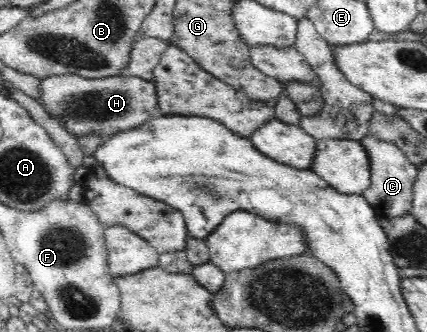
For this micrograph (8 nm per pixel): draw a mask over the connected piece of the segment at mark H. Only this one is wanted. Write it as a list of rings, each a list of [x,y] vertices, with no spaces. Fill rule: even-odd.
[[[63,73],[42,78],[40,83],[42,105],[60,124],[73,135],[100,133],[110,137],[143,125],[158,114],[157,92],[152,81],[125,76],[92,80],[77,73]]]

